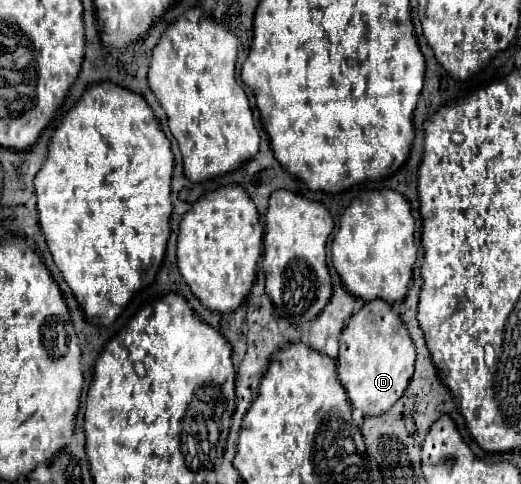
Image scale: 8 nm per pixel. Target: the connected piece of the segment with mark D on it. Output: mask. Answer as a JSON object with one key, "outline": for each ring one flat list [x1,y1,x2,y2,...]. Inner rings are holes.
{"outline":[[376,299,364,303,362,309,350,317,346,329,342,331,338,379,342,381,342,387,346,389,354,409,360,409,370,417,382,415,404,395,414,371,414,361,414,343,408,337,402,319,392,311,390,303]]}

